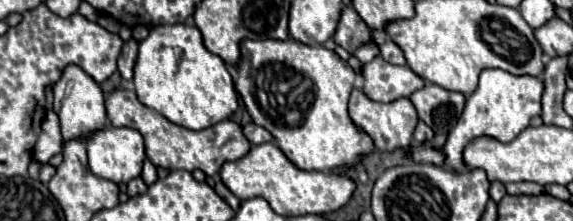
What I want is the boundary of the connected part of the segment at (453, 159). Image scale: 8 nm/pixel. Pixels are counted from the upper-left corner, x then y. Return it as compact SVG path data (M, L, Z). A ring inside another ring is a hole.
M485 69L479 77L477 91L467 97L465 111L457 121L457 127L453 127L453 131L447 135L447 141L441 149L445 155L445 167L457 173L469 171L469 167L463 161L463 149L473 139L493 137L501 143L513 141L523 129L529 127L529 121L541 113L541 91L543 91L541 79L533 79L527 75L515 77L501 69Z

